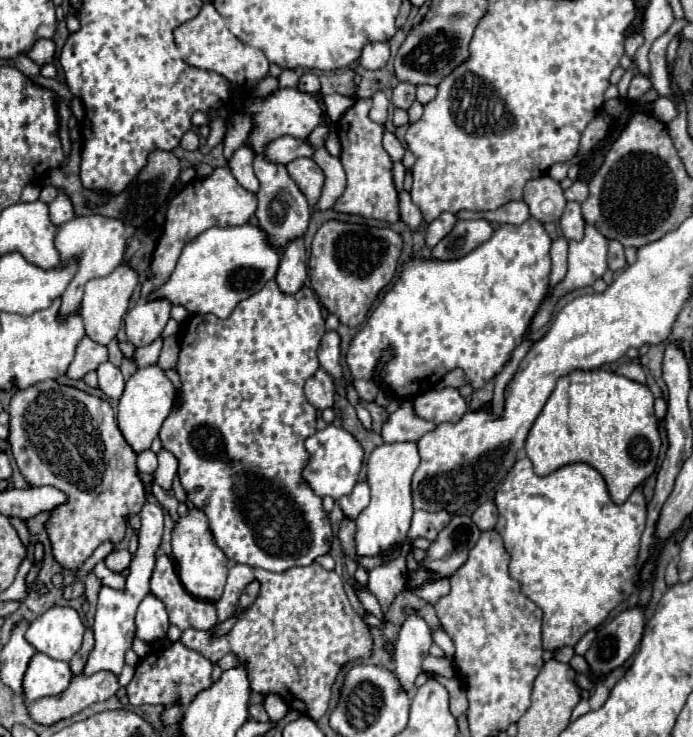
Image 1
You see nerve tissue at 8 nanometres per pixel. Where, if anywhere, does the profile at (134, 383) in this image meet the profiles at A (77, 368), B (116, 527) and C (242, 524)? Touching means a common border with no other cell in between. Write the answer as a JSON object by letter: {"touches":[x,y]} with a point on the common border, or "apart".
{"A":"apart","B":{"touches":[122,433]},"C":{"touches":[164,420]}}

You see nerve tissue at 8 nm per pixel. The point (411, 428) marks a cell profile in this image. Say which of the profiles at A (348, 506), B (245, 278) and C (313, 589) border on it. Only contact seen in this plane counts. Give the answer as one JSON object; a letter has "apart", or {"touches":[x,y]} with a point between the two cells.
{"A":"apart","B":"apart","C":"apart"}

